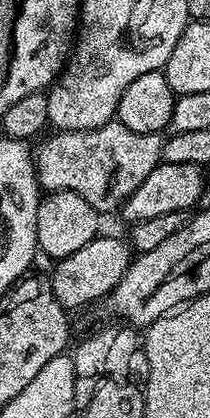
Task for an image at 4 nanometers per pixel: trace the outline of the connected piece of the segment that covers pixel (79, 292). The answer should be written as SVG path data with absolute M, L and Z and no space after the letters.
M97 234L82 250L70 254L66 258L55 261L56 268L50 275L50 283L54 290L54 298L65 310L80 308L91 300L96 300L100 295L111 293L114 285L120 281L120 276L133 262L134 252L127 239L119 240L116 236Z

